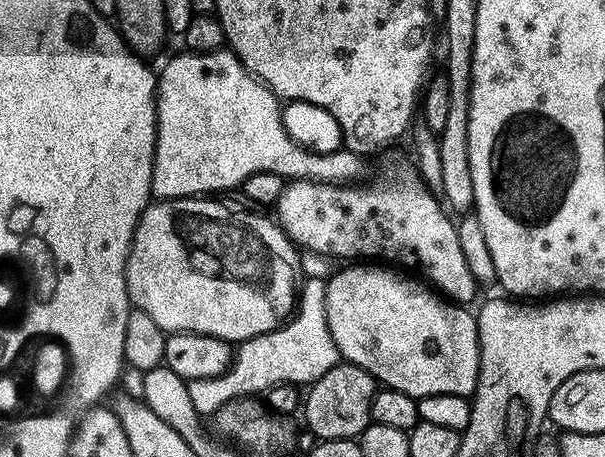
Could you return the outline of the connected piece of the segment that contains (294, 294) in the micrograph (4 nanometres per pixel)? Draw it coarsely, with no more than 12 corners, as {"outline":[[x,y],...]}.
{"outline":[[149,202],[124,276],[165,333],[285,324],[300,258],[267,214]]}

